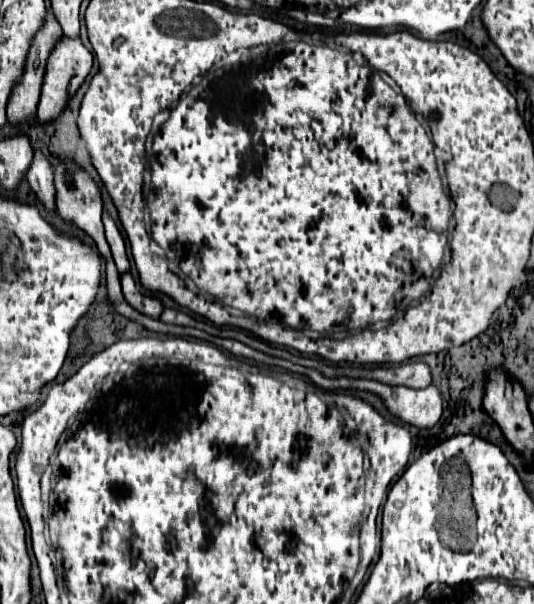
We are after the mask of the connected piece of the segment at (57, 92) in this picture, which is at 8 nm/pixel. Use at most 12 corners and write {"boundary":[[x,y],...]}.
{"boundary":[[63,36],[47,60],[37,120],[57,120],[91,72],[81,40]]}

